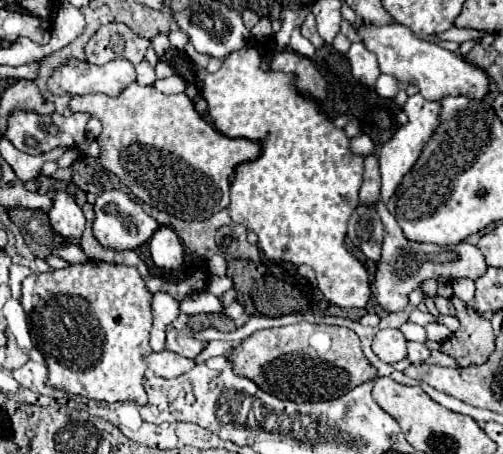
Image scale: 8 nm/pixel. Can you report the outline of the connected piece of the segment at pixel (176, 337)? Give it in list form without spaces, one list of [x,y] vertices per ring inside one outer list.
[[[169,328],[167,330],[167,344],[165,344],[165,348],[175,352],[175,354],[181,354],[185,358],[195,358],[205,348],[205,342],[201,342],[201,340],[181,332],[181,330]]]

